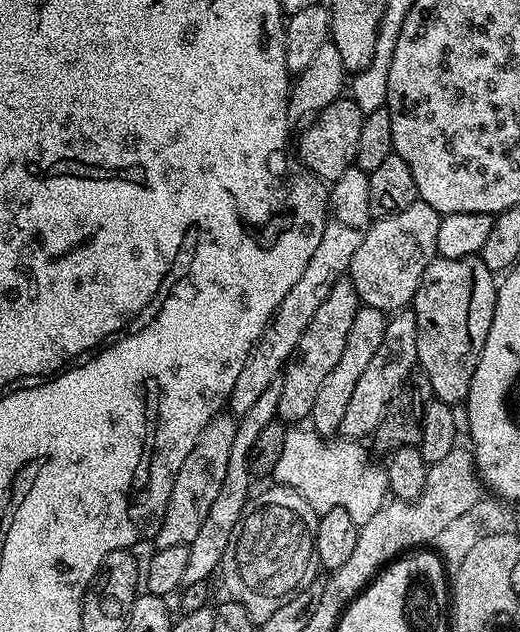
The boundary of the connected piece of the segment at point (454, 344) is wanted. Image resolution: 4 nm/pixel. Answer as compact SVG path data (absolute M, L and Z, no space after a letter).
M480 256L463 259L434 257L423 271L423 279L415 291L411 308L417 324L417 364L431 379L433 396L444 405L460 406L468 398L469 384L477 370L483 347L487 343L487 331L491 331L491 319L495 315L498 282L493 281L494 270L481 261Z

